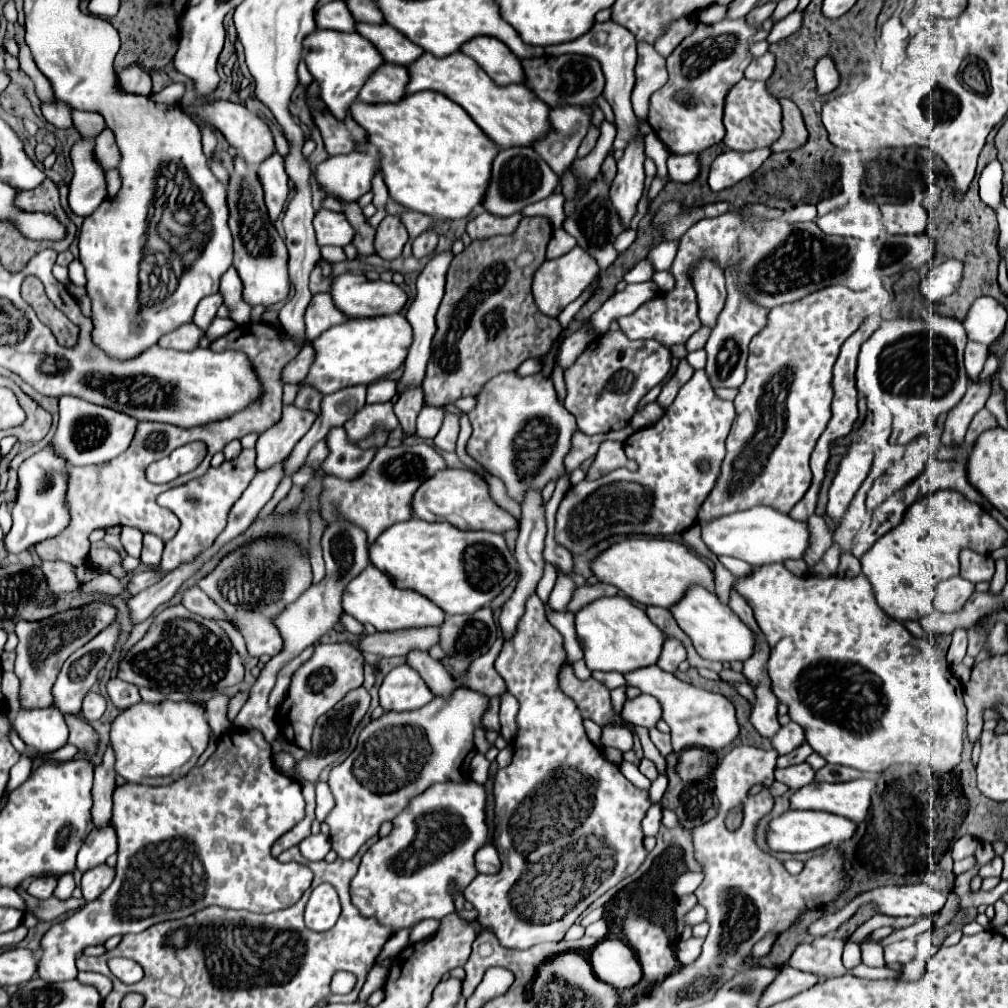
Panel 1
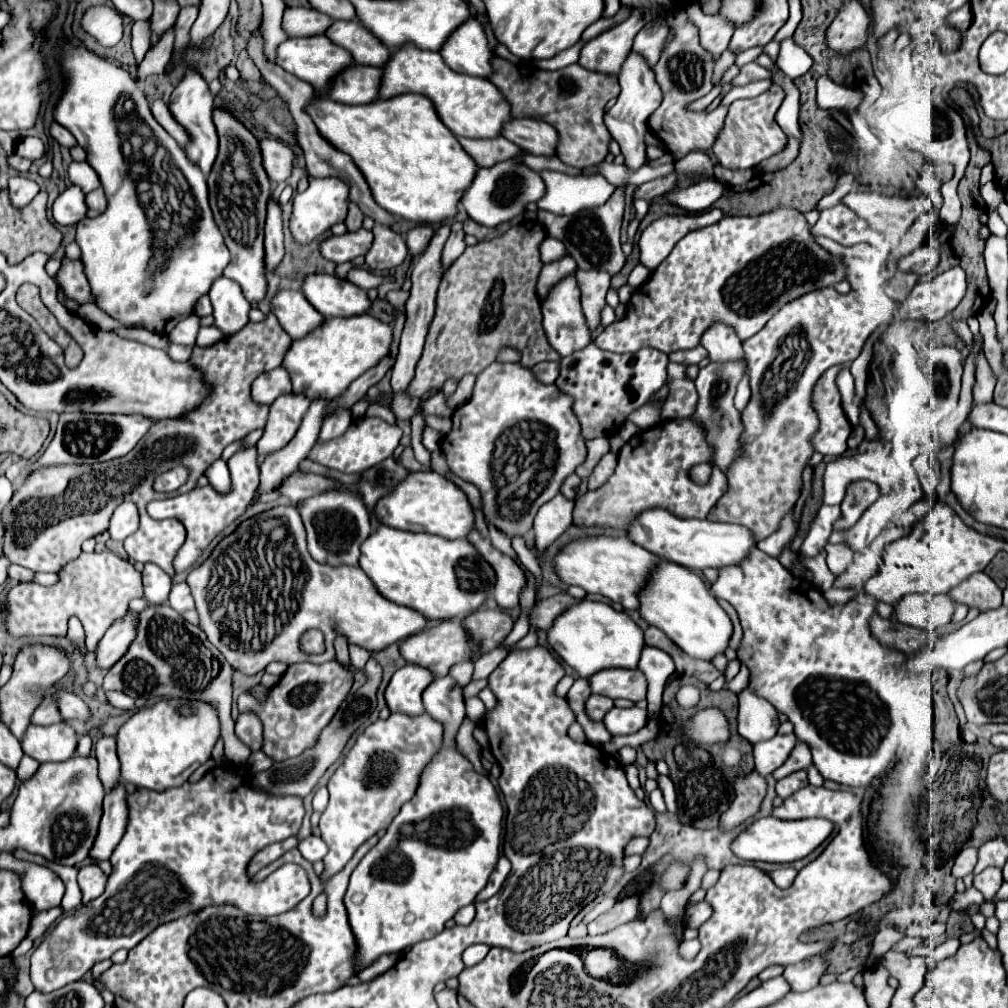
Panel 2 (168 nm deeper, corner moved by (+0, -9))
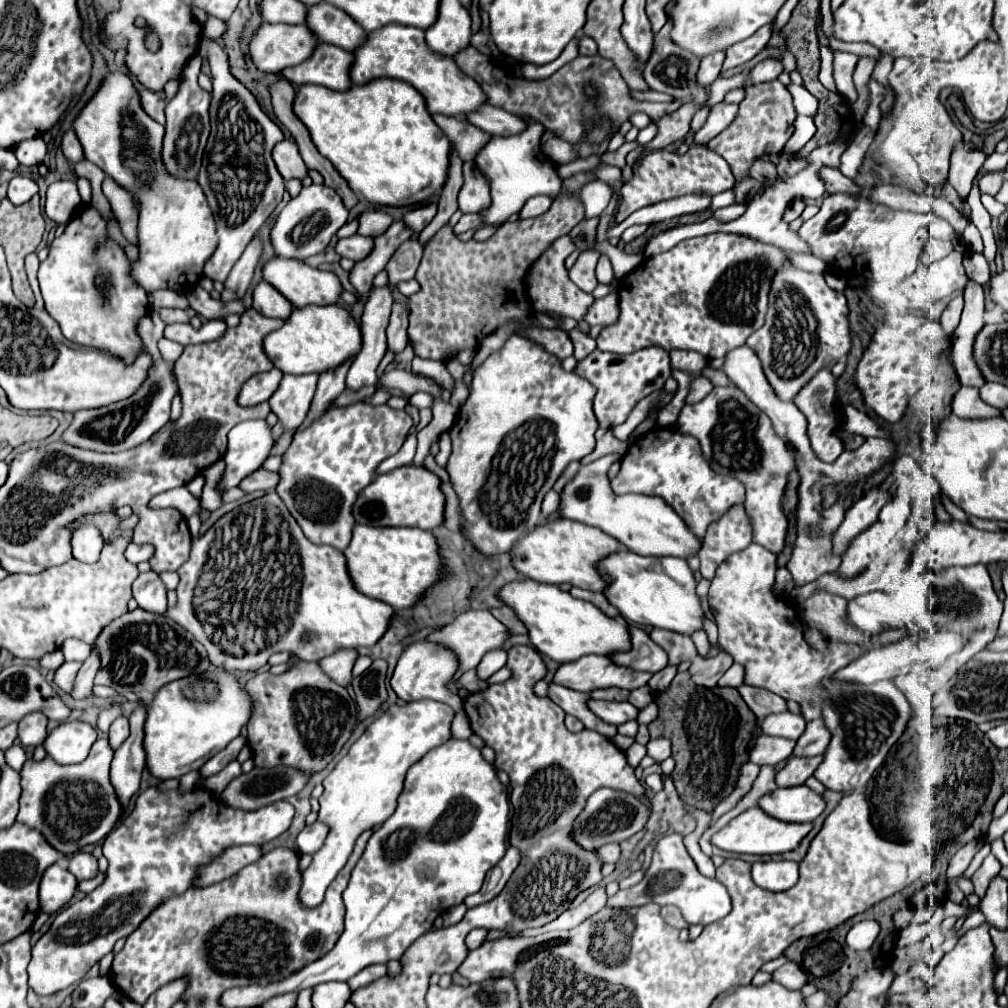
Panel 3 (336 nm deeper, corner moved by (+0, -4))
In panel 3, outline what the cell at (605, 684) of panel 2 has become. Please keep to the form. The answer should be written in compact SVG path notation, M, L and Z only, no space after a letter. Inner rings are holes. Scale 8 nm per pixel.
M586 655L574 663L564 663L554 675L554 683L566 685L574 691L590 693L594 689L608 689L608 687L620 687L620 689L634 690L647 684L652 677L651 673L632 671L630 667L618 667L612 659L600 657L600 655Z

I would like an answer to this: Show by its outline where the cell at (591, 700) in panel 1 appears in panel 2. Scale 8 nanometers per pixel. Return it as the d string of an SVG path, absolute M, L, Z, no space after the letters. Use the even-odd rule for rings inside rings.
M592 694L588 700L586 700L586 712L592 720L602 720L604 714L614 706L614 702L606 696L600 696L600 694Z

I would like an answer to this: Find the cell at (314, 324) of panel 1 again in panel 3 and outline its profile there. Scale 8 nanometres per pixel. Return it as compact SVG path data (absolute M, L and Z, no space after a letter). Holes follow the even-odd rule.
M262 281L256 285L252 307L262 311L262 315L266 317L276 317L282 321L286 321L296 309L284 295L278 295L278 289L272 287L268 281Z

